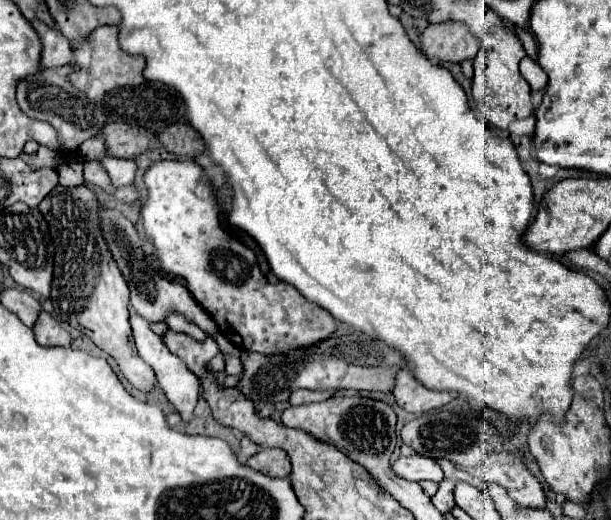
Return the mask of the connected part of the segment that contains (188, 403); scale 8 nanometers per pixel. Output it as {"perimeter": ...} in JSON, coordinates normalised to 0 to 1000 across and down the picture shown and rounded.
{"perimeter":[[[214,598],[214,633],[218,633],[218,648],[221,648],[221,663],[224,663],[224,675],[227,675],[227,687],[247,702],[247,710],[254,713],[257,721],[257,737],[260,744],[267,748],[267,756],[273,760],[273,767],[286,779],[286,787],[296,794],[300,810],[309,810],[316,802],[316,787],[319,787],[319,775],[326,767],[326,729],[322,721],[316,721],[300,698],[293,687],[286,687],[273,667],[270,667],[270,656],[267,648],[254,644],[247,637],[247,625],[241,613],[234,613],[231,606],[224,606],[221,598]]]}

